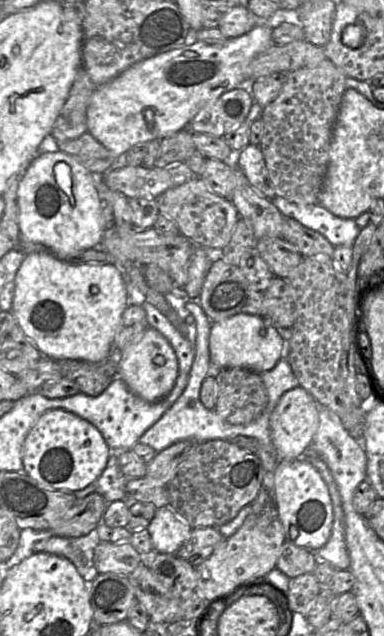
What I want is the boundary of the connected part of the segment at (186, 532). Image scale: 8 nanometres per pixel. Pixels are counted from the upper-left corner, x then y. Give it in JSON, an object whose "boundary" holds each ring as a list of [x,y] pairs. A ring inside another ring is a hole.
{"boundary":[[[168,506],[156,509],[147,526],[154,552],[173,554],[189,538],[192,528]]]}

